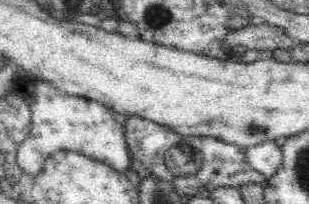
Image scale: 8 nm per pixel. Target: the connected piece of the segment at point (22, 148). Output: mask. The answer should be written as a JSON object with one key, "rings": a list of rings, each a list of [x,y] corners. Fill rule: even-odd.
{"rings":[[[35,78],[29,82],[27,105],[31,130],[17,148],[17,165],[29,175],[37,175],[46,158],[59,151],[84,154],[125,172],[131,164],[125,142],[124,127],[113,119],[113,112],[105,105],[80,96],[71,96],[51,86],[51,83]]]}

